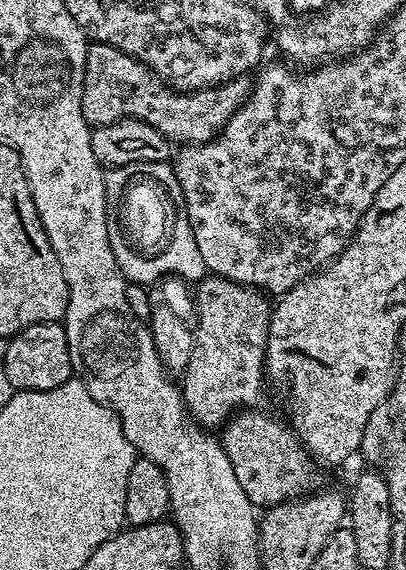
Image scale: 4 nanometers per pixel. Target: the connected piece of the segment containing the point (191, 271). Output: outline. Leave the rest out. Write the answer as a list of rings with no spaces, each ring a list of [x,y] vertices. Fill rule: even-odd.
[[[134,162],[128,166],[120,166],[114,171],[115,175],[110,175],[107,184],[107,223],[109,224],[109,244],[113,248],[113,256],[117,256],[117,264],[121,268],[123,277],[131,284],[154,284],[168,276],[178,276],[188,284],[198,284],[203,281],[208,273],[205,260],[201,260],[201,252],[197,252],[197,240],[193,236],[193,228],[187,219],[185,204],[183,203],[183,193],[181,184],[177,184],[177,176],[174,169],[167,162]],[[137,176],[150,176],[159,178],[159,182],[167,185],[167,190],[175,198],[175,203],[179,204],[179,211],[183,213],[175,221],[174,239],[167,249],[167,254],[153,259],[151,262],[142,262],[141,259],[135,258],[131,250],[127,250],[125,245],[125,236],[121,236],[121,204],[119,198],[125,193],[128,186],[135,183]]]

